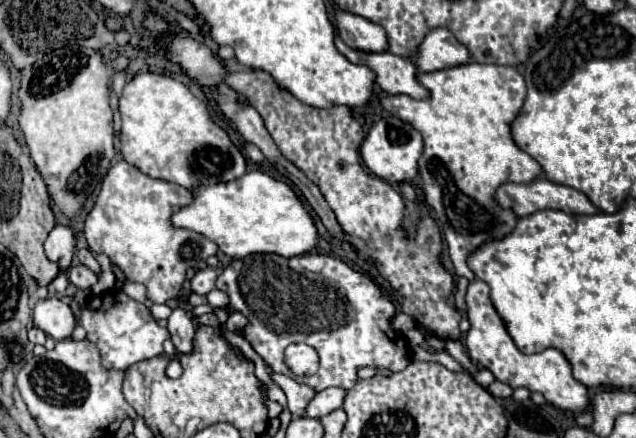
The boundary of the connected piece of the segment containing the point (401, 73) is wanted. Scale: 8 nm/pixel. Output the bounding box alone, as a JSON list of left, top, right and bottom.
[336,37,428,99]

